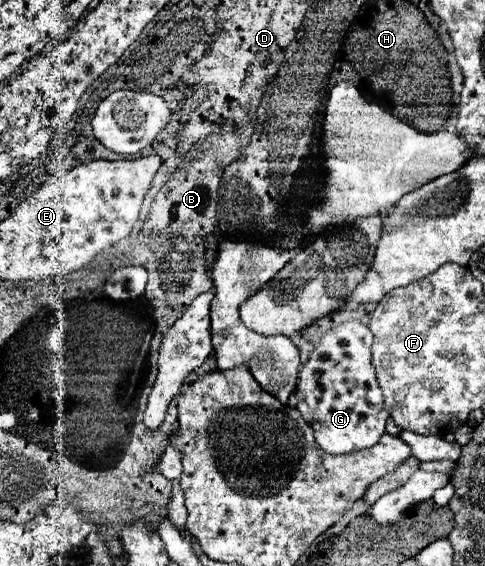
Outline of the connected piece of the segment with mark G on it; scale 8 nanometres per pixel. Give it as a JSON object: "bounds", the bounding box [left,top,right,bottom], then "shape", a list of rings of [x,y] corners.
{"bounds":[295,320,389,454],"shape":[[[357,320],[337,324],[329,328],[315,344],[307,364],[299,372],[299,382],[295,390],[297,410],[301,412],[303,420],[307,420],[307,424],[313,428],[317,444],[329,454],[345,454],[361,448],[371,448],[385,434],[385,422],[389,418],[389,412],[383,408],[383,394],[377,384],[375,368],[371,364],[371,342],[373,334],[367,324]]]}

